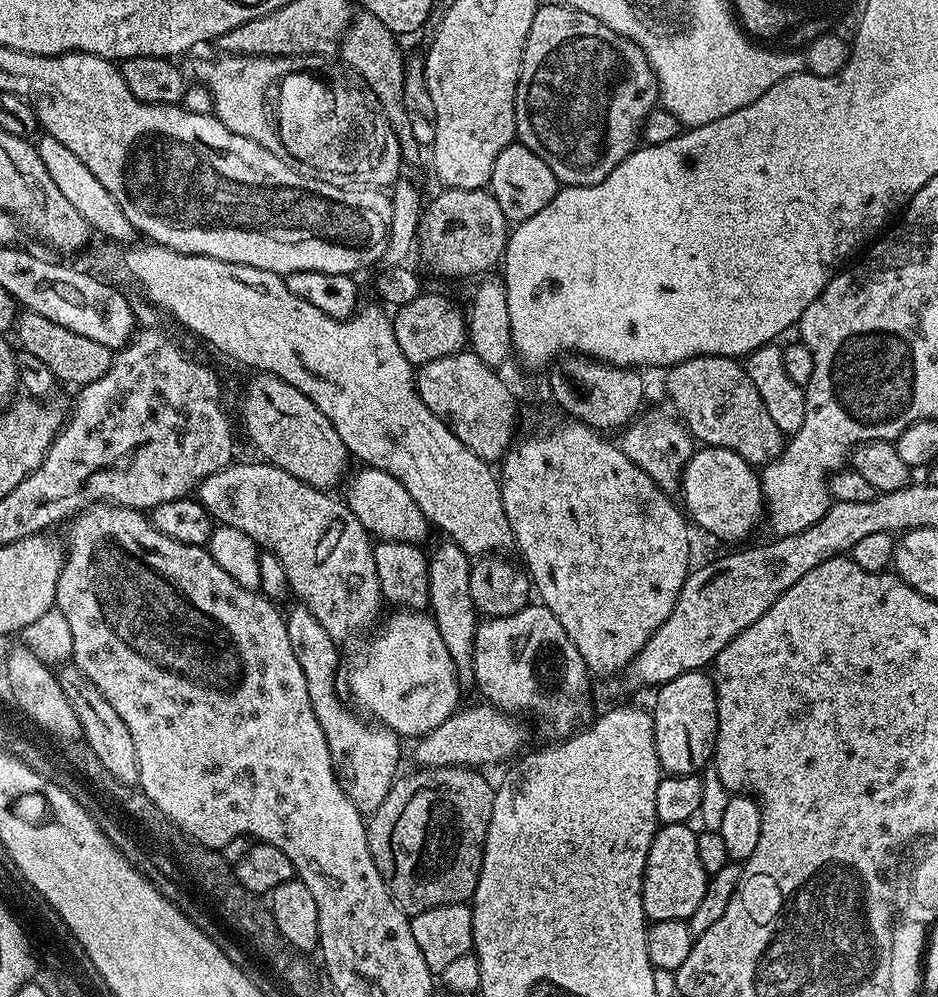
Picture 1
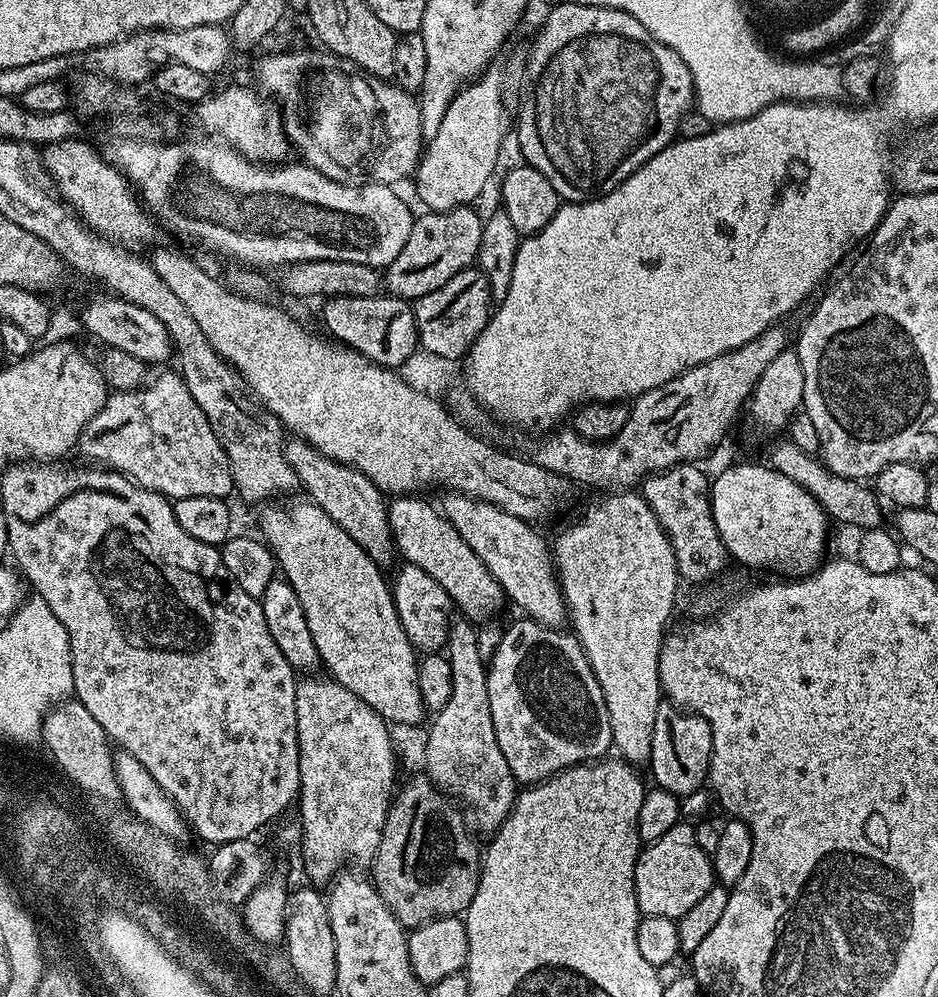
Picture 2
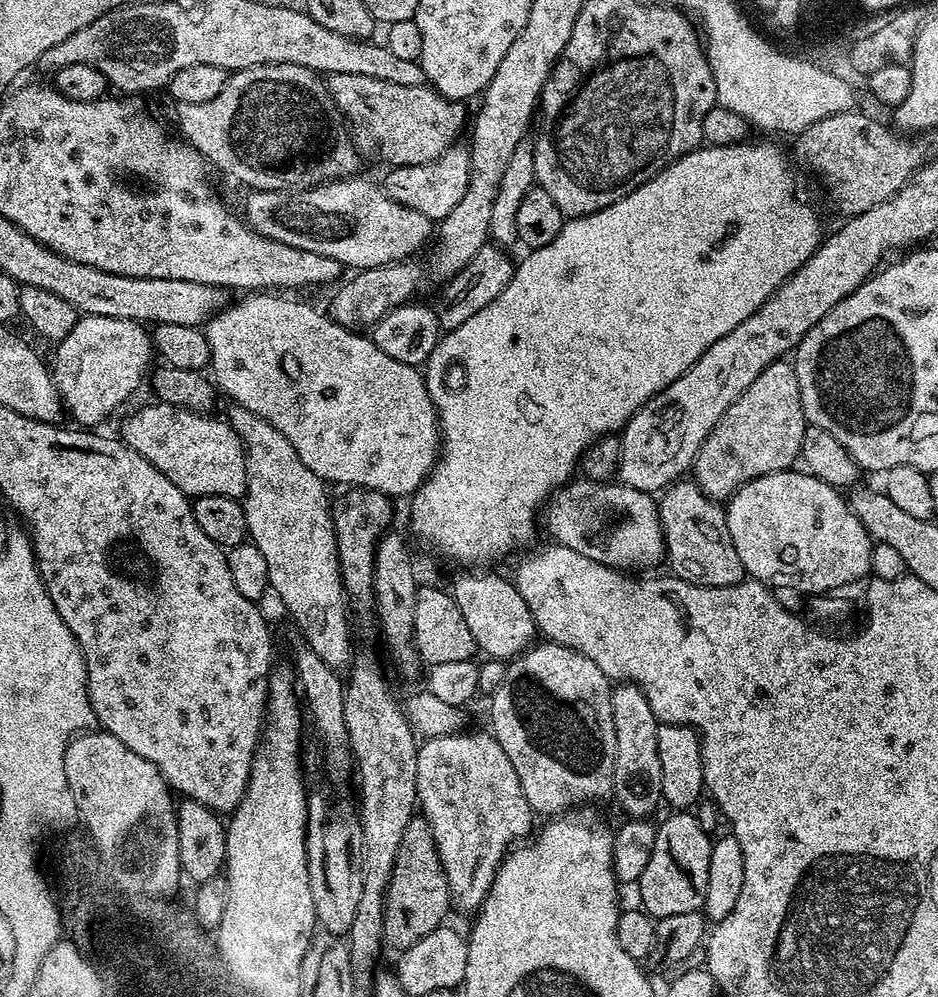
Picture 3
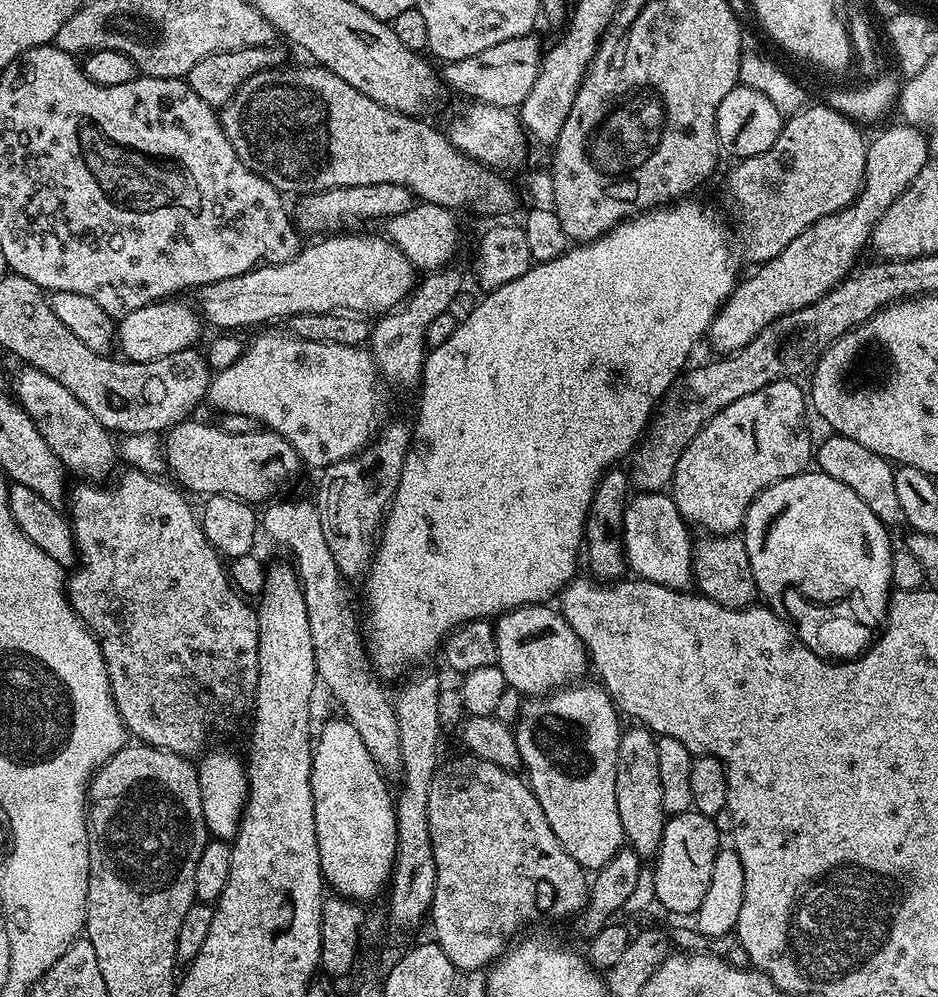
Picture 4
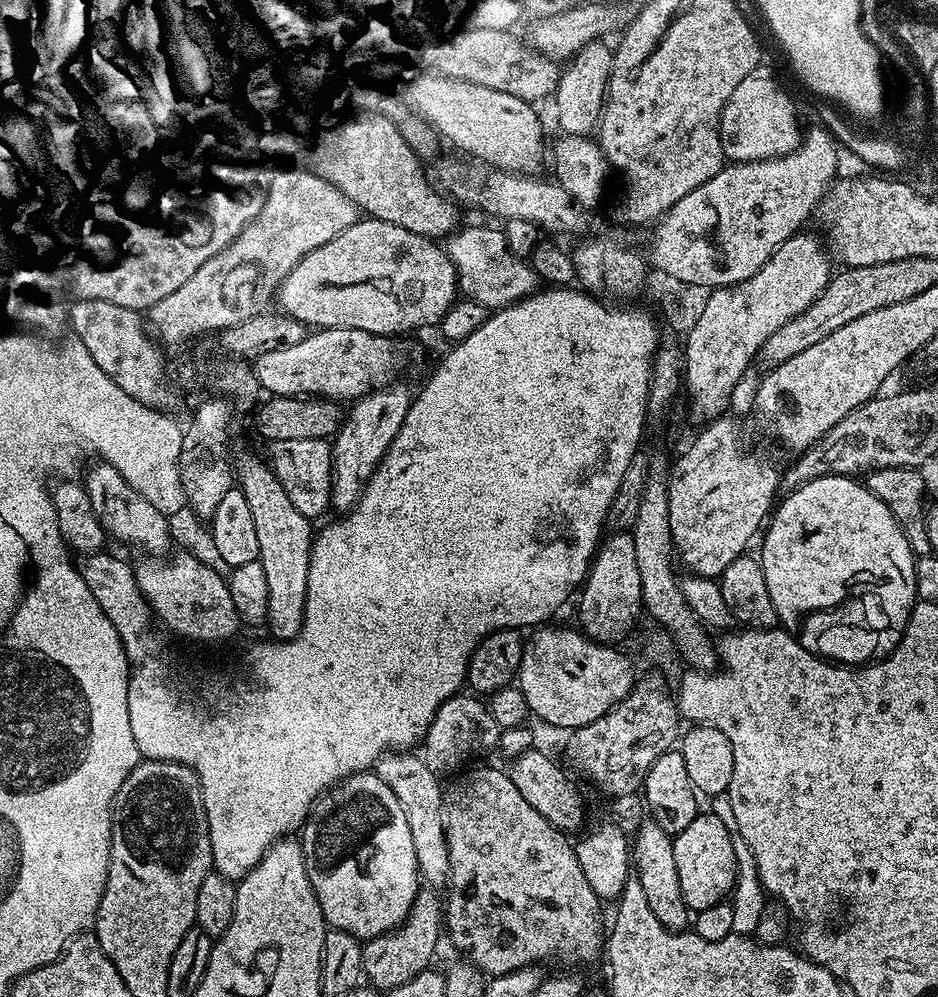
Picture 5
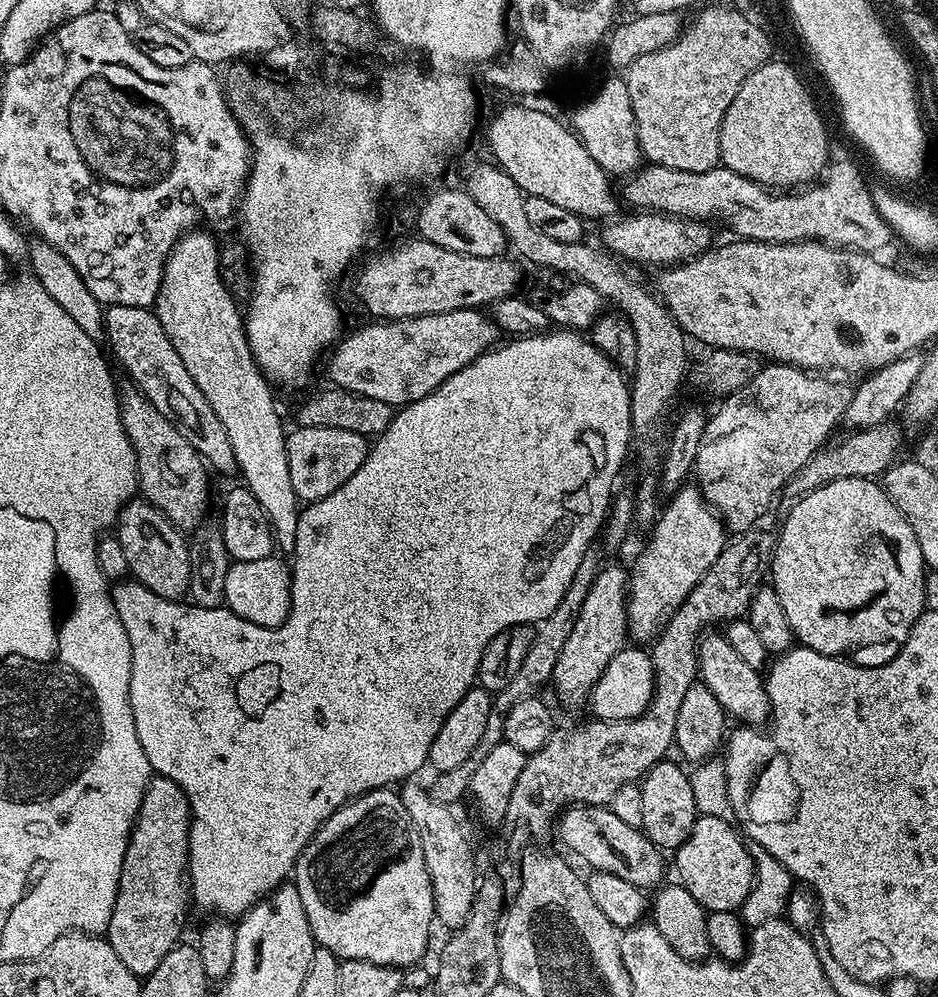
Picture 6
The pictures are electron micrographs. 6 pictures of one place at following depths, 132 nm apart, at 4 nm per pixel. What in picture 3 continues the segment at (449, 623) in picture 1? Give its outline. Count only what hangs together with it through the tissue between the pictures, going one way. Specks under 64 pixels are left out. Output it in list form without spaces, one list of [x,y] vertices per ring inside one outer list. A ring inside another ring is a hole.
[[[465,730],[455,736],[427,738],[416,750],[416,799],[419,811],[434,834],[448,883],[447,893],[455,907],[457,904],[462,911],[472,913],[487,899],[496,882],[496,872],[509,849],[531,837],[534,832],[534,813],[530,802],[526,802],[526,794],[522,794],[522,782],[518,782],[518,773],[514,771],[510,758],[506,758],[506,750],[502,750],[496,737],[484,732]]]

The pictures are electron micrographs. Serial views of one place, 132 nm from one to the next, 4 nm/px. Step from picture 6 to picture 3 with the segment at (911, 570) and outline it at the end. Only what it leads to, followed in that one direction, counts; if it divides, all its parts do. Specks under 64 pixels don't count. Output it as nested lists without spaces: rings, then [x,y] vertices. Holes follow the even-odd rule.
[[[803,470],[775,472],[774,474],[766,474],[762,478],[754,478],[750,482],[746,482],[727,501],[726,519],[728,529],[730,530],[730,538],[734,542],[734,550],[738,550],[738,558],[742,558],[742,566],[744,567],[745,573],[747,573],[751,579],[759,580],[762,584],[776,586],[776,583],[781,580],[786,587],[797,588],[800,592],[832,594],[837,591],[835,588],[844,588],[847,584],[852,584],[855,580],[862,579],[864,575],[867,577],[872,571],[872,545],[874,541],[862,526],[862,522],[860,522],[854,514],[854,510],[842,495],[841,489],[832,488],[826,482],[809,476],[808,473]]]

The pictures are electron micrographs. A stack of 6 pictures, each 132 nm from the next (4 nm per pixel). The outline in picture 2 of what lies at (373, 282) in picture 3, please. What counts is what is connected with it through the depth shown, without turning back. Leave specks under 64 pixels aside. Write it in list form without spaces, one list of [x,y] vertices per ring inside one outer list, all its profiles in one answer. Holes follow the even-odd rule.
[[[472,206],[451,208],[445,212],[425,211],[425,216],[417,215],[412,221],[410,238],[406,238],[406,246],[402,246],[398,258],[390,262],[383,273],[382,280],[387,291],[414,302],[430,290],[438,290],[438,286],[446,286],[454,274],[464,268],[476,264],[476,255],[482,242],[484,220]]]

